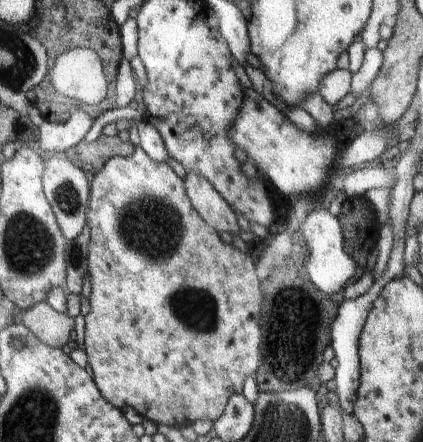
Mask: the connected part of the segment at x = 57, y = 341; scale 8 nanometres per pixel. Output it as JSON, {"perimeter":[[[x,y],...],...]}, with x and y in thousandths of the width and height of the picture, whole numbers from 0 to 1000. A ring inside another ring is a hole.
{"perimeter":[[[90,683],[66,701],[45,701],[45,726],[69,742],[95,774],[144,790],[175,749],[175,722],[132,706],[111,683]]]}

